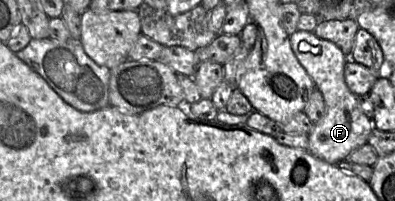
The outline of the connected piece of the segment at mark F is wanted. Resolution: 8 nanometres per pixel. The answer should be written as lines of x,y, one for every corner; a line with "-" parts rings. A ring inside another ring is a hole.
297,30
290,36
291,48
324,99
324,115
308,133
308,151
330,164
338,164
357,148
366,144
374,129
361,109
359,97
347,87
344,67
347,57
334,43
317,37
313,32

